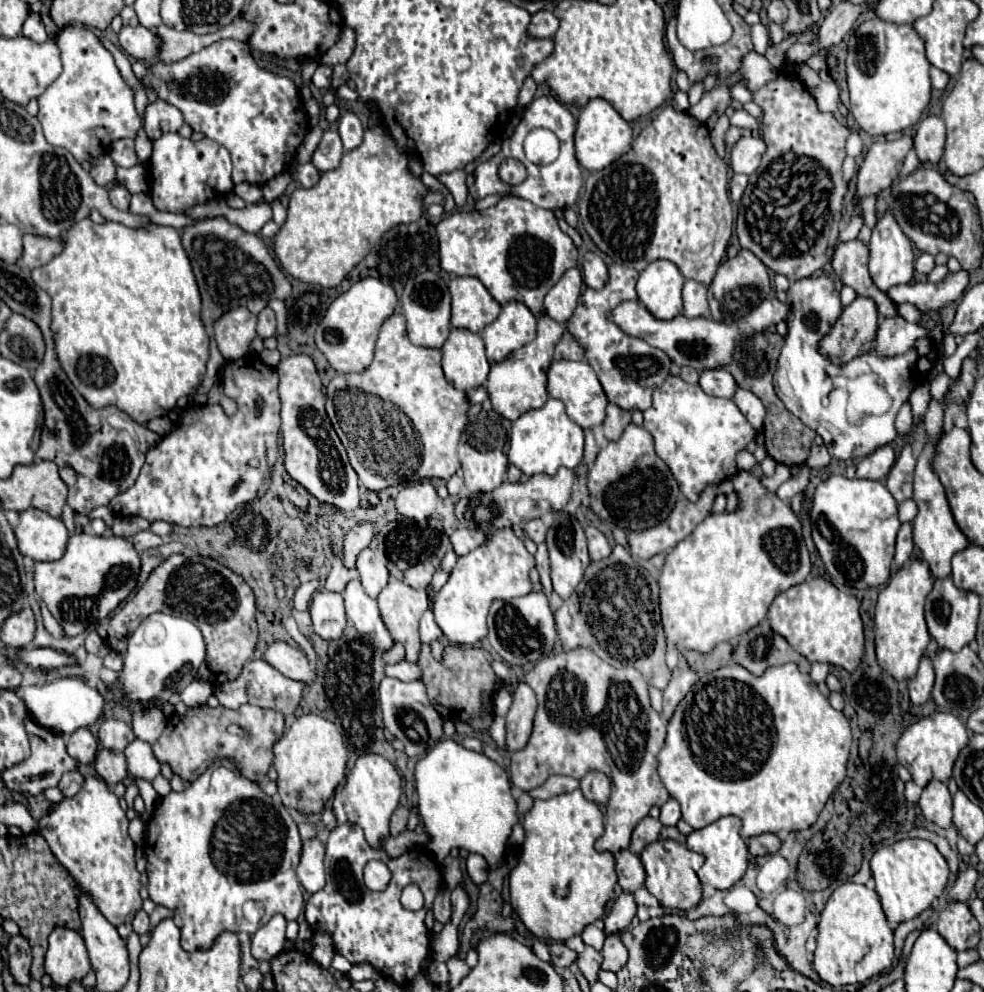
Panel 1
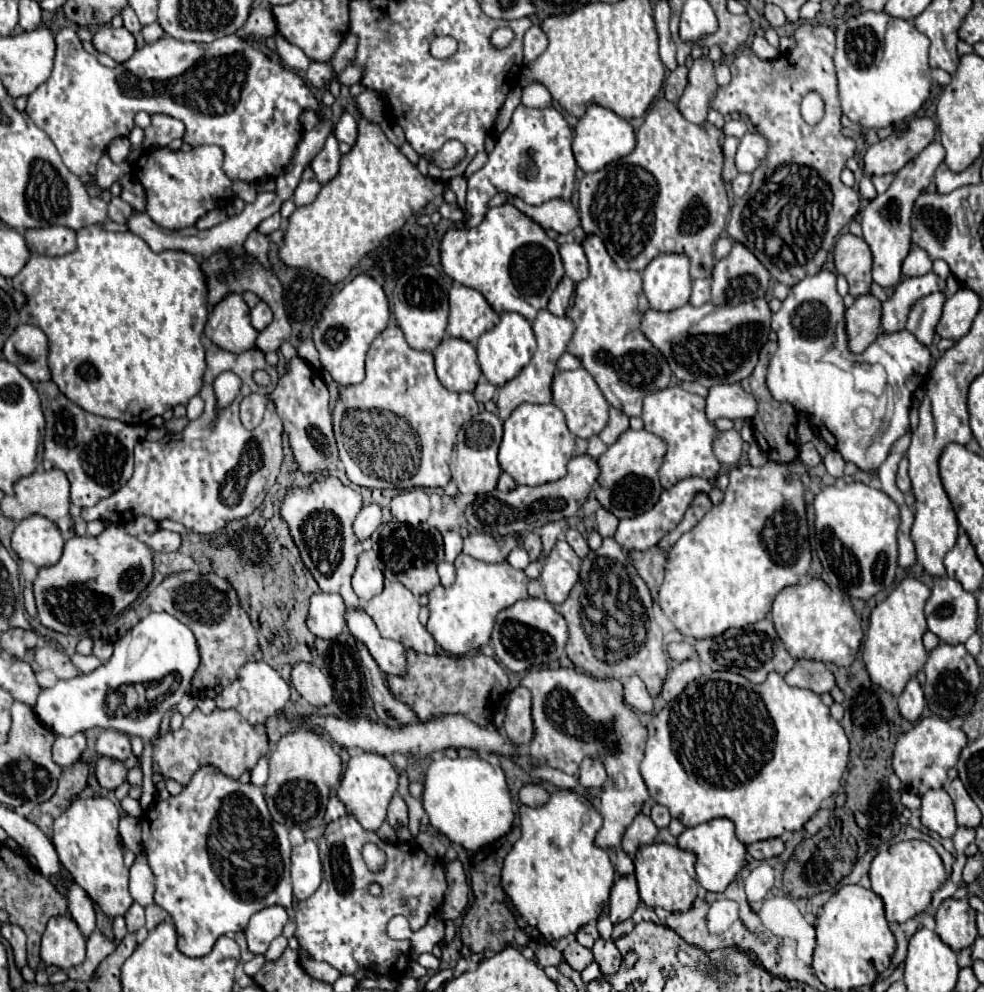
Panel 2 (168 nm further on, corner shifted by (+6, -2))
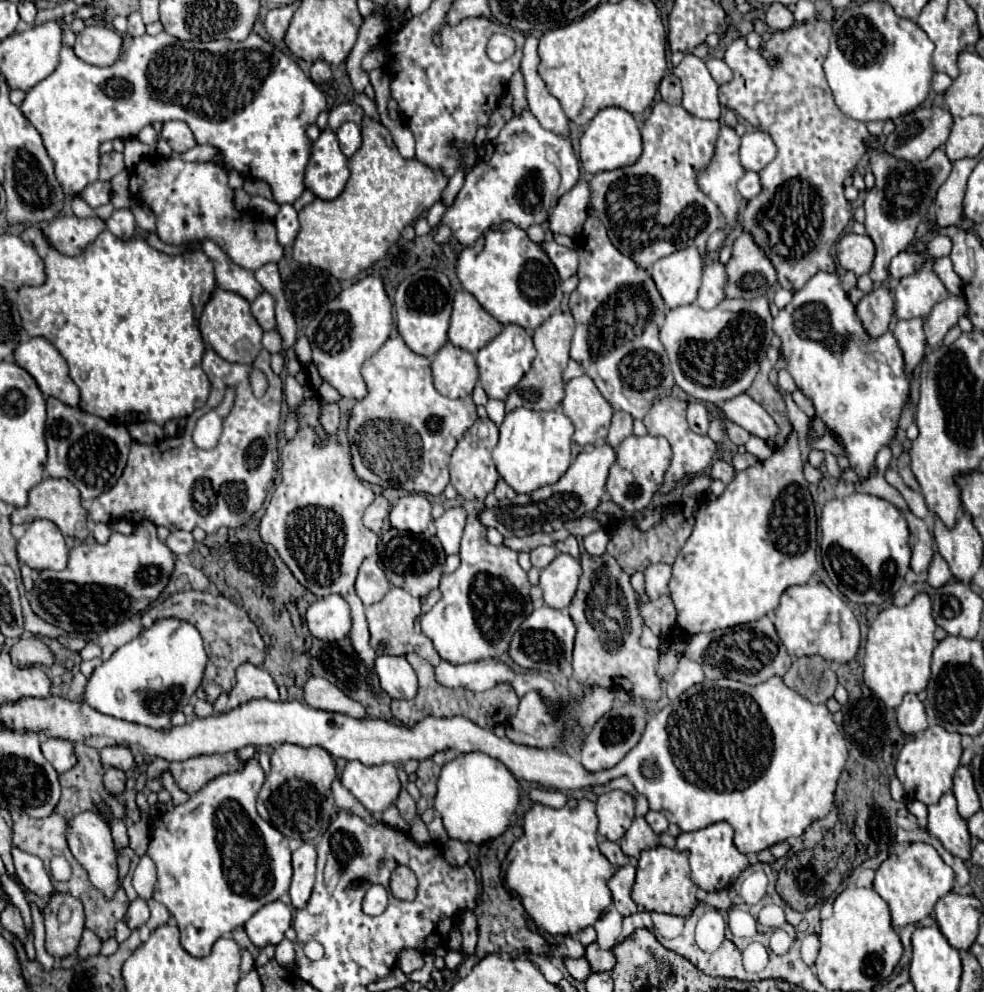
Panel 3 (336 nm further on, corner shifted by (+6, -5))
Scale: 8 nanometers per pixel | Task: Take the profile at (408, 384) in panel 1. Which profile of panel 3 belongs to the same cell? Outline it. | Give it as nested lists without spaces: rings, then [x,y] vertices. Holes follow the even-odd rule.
[[[401,336],[389,338],[363,364],[363,380],[367,384],[367,396],[363,400],[357,400],[347,424],[347,442],[353,472],[363,482],[377,484],[383,488],[403,488],[407,492],[441,494],[449,484],[449,456],[461,440],[461,436],[479,418],[473,398],[465,396],[463,400],[451,400],[447,396],[441,396],[433,386],[431,360],[411,352]]]

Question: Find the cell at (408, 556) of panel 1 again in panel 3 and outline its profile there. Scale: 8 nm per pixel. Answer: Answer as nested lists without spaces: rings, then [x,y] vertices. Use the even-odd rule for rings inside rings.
[[[389,528],[387,532],[383,532],[383,536],[379,540],[379,556],[381,556],[381,568],[387,576],[387,580],[393,586],[405,588],[415,598],[425,598],[431,590],[435,590],[439,586],[439,580],[443,574],[443,564],[445,564],[445,552],[441,548],[441,542],[437,540],[437,536],[429,534],[425,538],[421,534]]]

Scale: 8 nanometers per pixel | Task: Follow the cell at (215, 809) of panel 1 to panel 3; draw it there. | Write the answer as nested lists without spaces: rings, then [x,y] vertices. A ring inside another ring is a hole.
[[[255,758],[233,774],[223,774],[207,782],[185,804],[161,814],[153,822],[149,842],[149,858],[157,866],[155,900],[165,904],[181,930],[181,946],[195,958],[209,956],[213,944],[225,934],[241,928],[265,904],[283,900],[291,886],[291,850],[289,840],[265,822],[255,808],[257,794],[265,782],[265,774]]]

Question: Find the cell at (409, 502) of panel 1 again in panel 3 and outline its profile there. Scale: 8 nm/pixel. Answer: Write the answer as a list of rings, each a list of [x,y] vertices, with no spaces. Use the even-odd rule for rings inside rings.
[[[409,494],[399,498],[389,514],[391,526],[407,532],[425,532],[431,522],[431,502],[425,494]]]

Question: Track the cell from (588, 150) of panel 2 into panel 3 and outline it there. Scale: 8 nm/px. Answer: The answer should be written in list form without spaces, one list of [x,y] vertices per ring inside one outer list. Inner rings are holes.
[[[603,108],[587,126],[579,142],[579,156],[583,170],[589,174],[599,174],[605,170],[615,170],[633,164],[641,156],[641,134],[635,118],[621,108]]]

